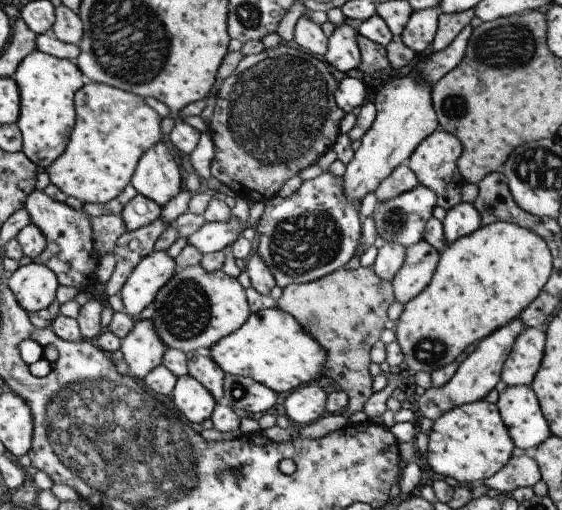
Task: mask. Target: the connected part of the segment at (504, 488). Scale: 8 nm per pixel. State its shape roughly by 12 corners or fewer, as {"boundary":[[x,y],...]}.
{"boundary":[[512,455],[484,483],[510,494],[531,488],[541,474],[534,459]]}

